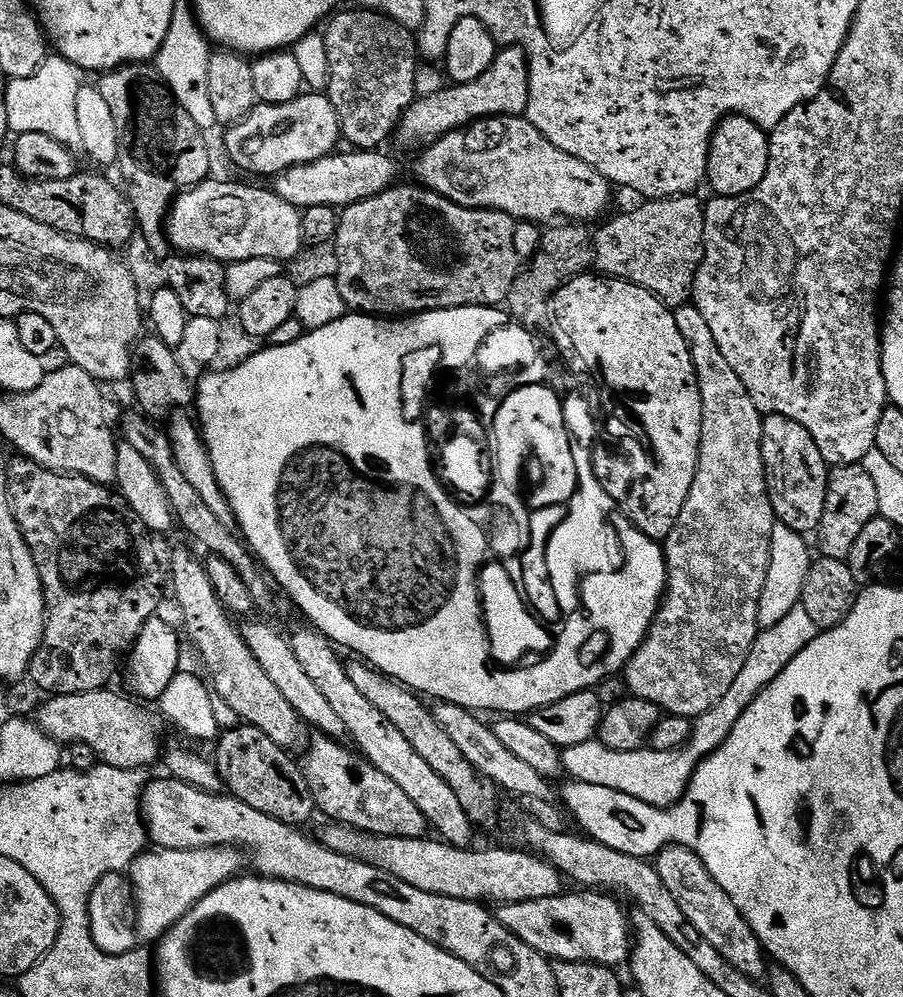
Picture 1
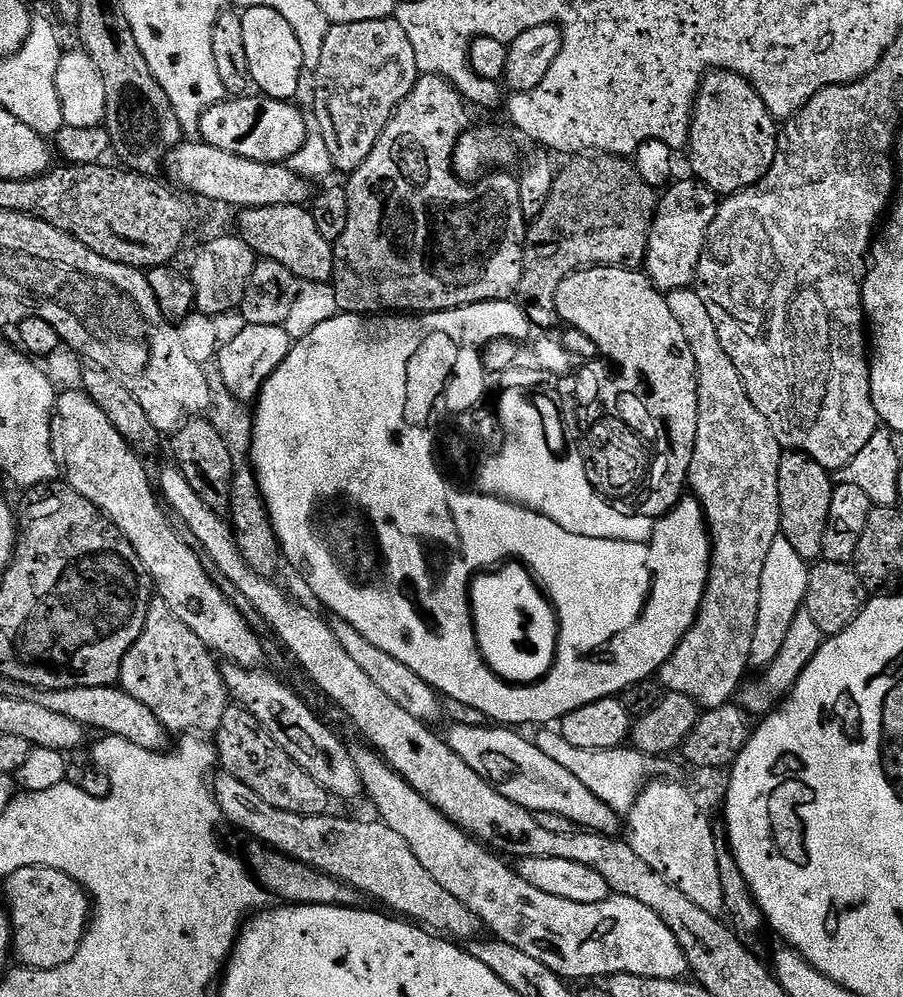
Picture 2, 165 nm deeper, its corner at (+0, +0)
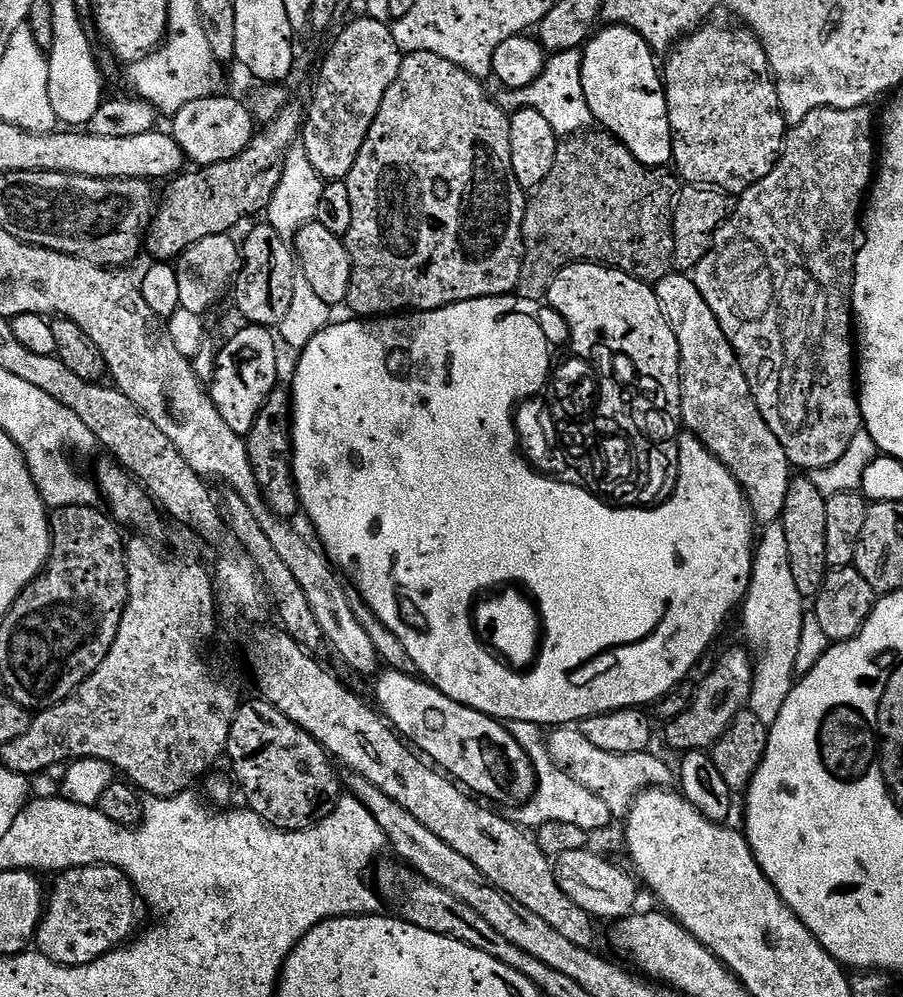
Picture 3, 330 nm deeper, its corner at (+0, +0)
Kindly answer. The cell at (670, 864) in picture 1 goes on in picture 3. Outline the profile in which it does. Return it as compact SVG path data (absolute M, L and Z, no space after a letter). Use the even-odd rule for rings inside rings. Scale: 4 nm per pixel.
M560 726L555 730L549 731L546 736L546 747L552 755L553 760L569 773L572 779L576 780L582 786L586 786L586 790L590 790L594 794L598 794L602 798L602 802L606 802L606 806L610 806L613 817L624 818L632 804L635 803L636 797L641 792L650 788L662 788L671 785L674 768L667 764L660 756L655 756L655 751L649 750L639 752L638 754L610 754L606 750L598 750L598 746L593 746L576 726Z

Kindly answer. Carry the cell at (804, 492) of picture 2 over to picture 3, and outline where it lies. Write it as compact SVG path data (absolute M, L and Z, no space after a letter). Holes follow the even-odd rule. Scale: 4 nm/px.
M797 475L786 490L782 523L786 530L786 542L790 545L790 570L794 574L798 594L805 598L815 598L818 595L830 571L826 562L827 505L827 499L807 475Z

